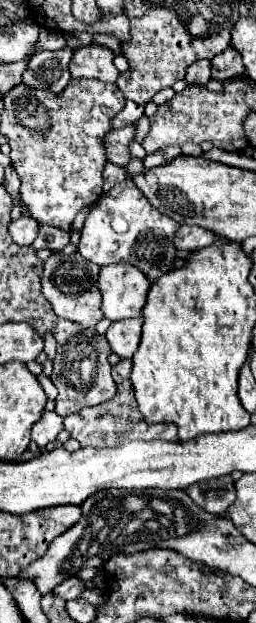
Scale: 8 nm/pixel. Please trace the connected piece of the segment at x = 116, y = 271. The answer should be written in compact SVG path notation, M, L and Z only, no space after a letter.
M117 263L101 267L99 289L103 295L101 311L109 321L141 319L151 283L137 267Z

